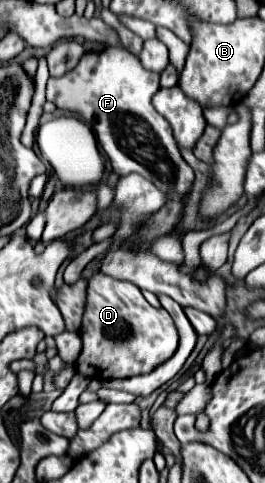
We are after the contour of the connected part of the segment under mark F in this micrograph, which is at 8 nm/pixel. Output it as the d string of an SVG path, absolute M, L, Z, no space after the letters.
M105 48L103 52L87 52L81 56L79 64L61 78L49 78L47 100L61 110L77 112L89 122L107 154L113 172L133 170L145 178L151 178L157 188L177 196L173 202L165 204L159 212L151 216L149 228L141 234L145 238L155 238L167 234L175 228L181 216L181 198L191 188L193 170L183 160L175 138L171 134L169 122L153 110L153 94L159 90L159 74L145 70L139 58L121 48Z

